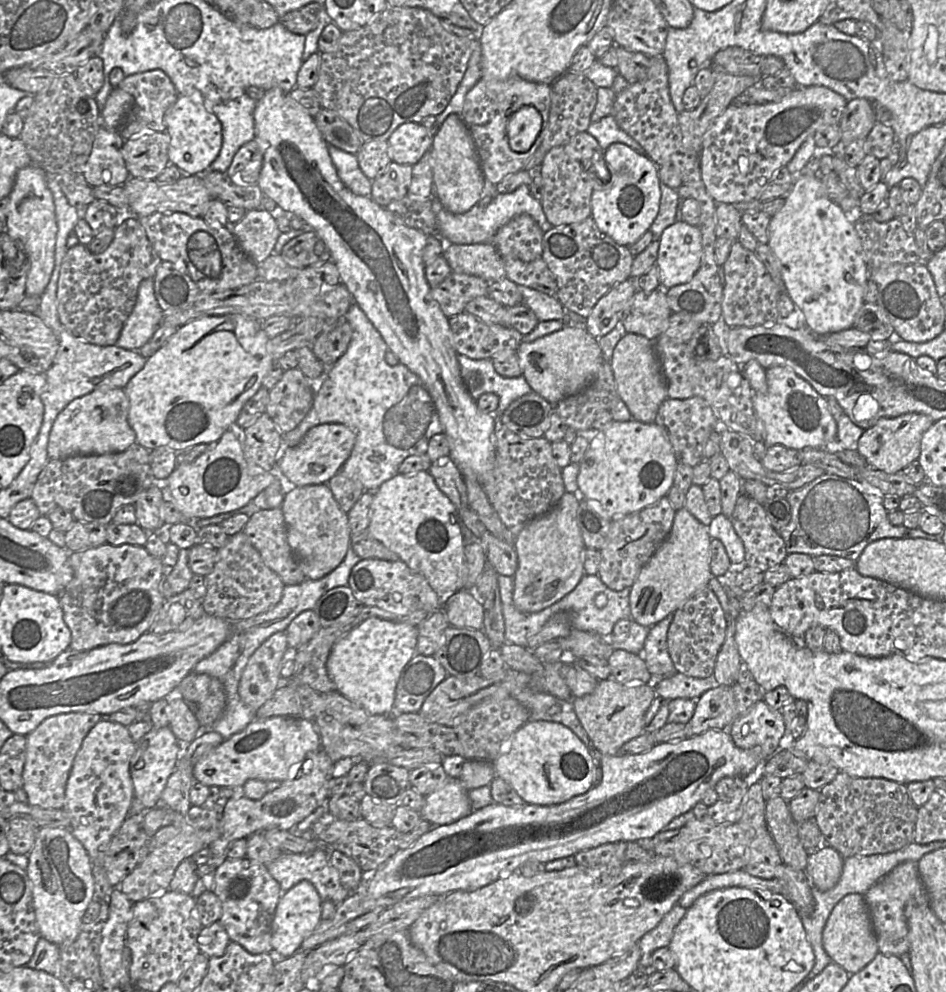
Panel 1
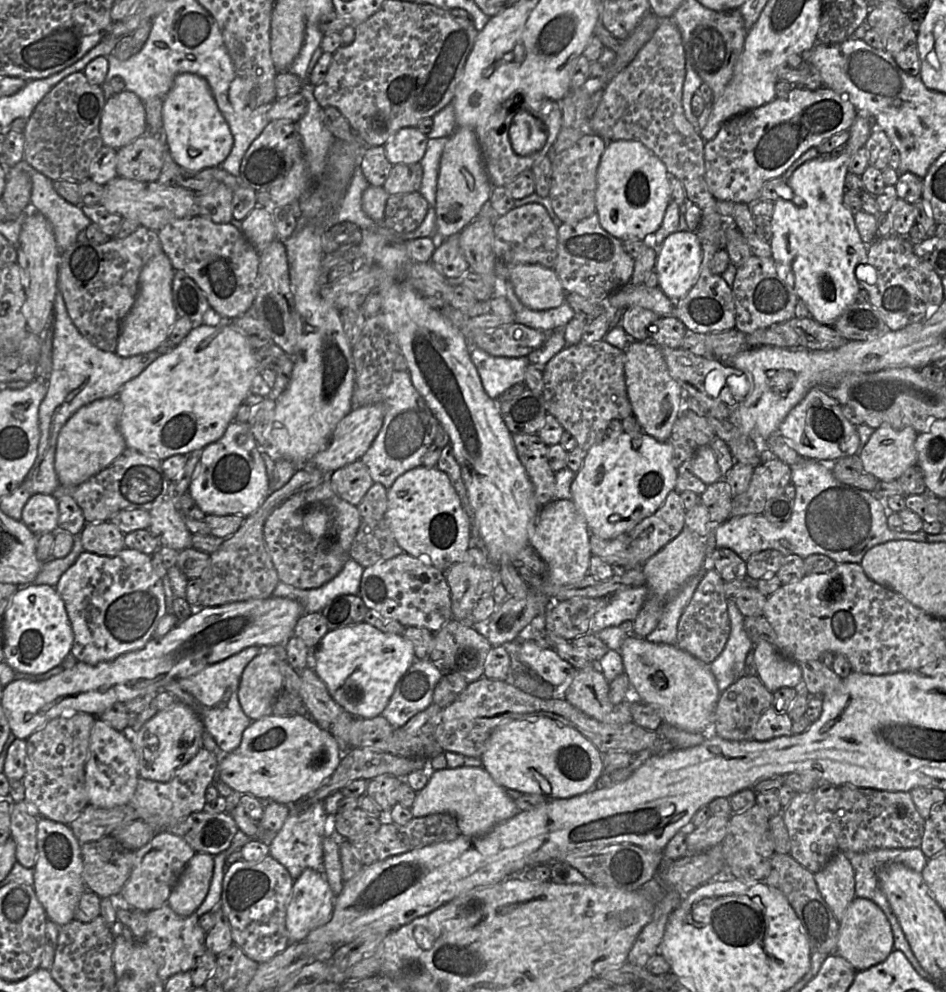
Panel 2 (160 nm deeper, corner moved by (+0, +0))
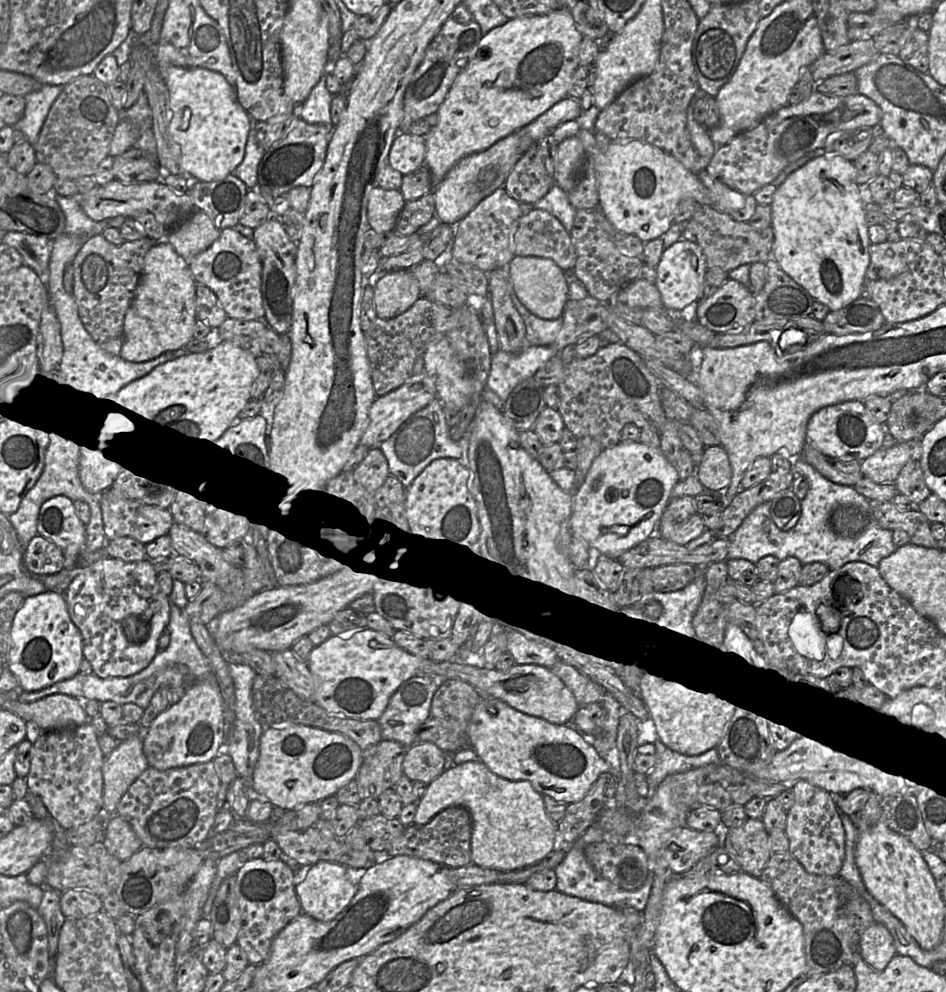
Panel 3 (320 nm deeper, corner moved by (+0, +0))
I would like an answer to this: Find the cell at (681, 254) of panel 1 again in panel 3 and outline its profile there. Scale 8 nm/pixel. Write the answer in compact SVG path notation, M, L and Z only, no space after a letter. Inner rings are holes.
M678 240L662 253L656 267L655 285L659 290L663 306L666 309L695 313L697 301L701 299L704 276L707 270L706 257L701 247L691 241Z

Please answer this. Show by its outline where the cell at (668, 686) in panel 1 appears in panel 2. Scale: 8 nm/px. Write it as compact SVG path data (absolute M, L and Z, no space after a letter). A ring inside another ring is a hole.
M727 599L727 610L730 634L723 651L709 664L720 692L744 675L746 657L754 646L744 629L744 616L735 599Z

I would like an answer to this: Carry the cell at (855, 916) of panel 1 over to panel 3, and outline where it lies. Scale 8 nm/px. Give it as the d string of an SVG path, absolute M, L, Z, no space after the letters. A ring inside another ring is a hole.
M873 922L861 935L859 953L874 970L883 970L896 953L893 938L887 928Z

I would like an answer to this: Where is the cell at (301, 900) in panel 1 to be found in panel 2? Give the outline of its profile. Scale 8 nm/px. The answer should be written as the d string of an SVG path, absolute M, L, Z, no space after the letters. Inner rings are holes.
M306 868L294 881L287 906L286 929L290 942L304 941L313 929L326 924L336 897L325 873Z

